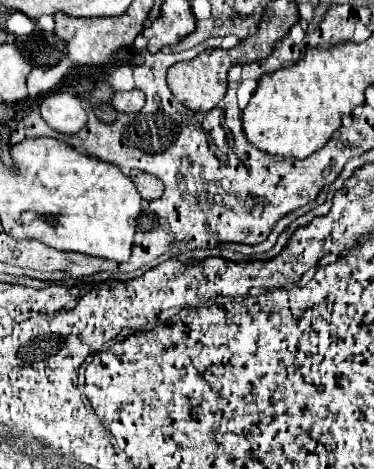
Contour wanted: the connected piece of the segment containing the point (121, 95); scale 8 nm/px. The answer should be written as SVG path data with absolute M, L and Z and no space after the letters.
M130 90L130 92L116 92L112 106L122 114L134 114L144 108L144 96L142 90Z

